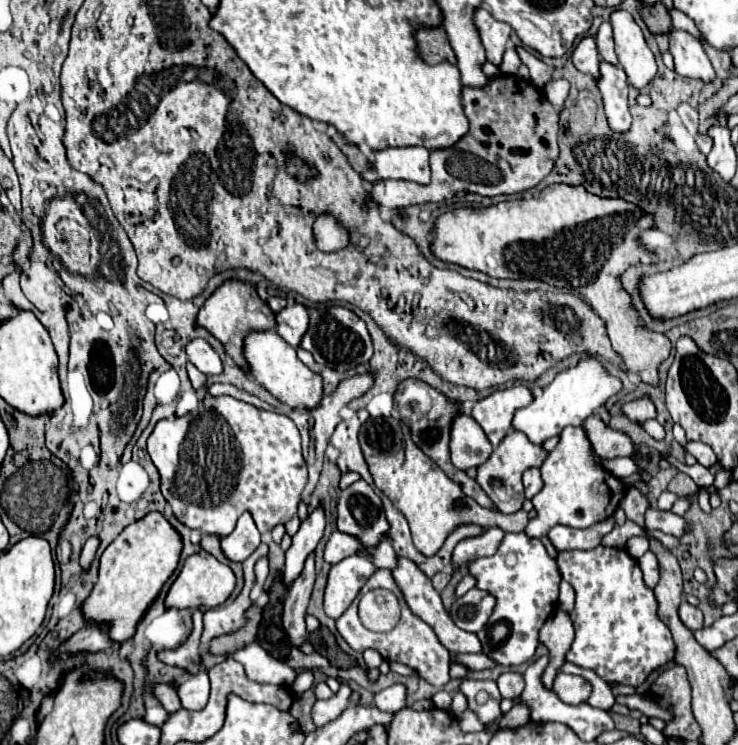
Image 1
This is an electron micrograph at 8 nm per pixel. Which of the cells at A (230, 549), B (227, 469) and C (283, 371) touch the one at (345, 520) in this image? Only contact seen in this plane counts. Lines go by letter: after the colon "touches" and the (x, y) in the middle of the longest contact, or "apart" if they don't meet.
A: apart
B: apart
C: apart

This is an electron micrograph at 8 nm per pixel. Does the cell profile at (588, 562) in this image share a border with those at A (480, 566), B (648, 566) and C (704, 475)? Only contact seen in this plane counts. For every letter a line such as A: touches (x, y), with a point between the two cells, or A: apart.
A: touches (558, 568)
B: touches (642, 576)
C: apart

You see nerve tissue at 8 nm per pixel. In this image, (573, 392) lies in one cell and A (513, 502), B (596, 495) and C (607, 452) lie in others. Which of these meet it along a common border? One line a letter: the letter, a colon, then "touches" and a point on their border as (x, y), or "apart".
A: touches (526, 436)
B: touches (568, 426)
C: touches (591, 415)

